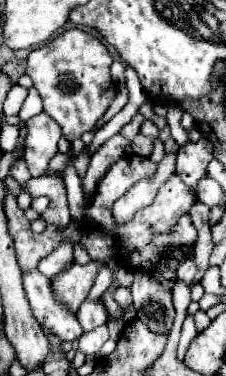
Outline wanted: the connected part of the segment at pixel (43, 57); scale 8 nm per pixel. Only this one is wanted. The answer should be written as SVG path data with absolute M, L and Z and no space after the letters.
M80 28L66 30L48 46L40 46L30 52L26 74L32 78L34 88L44 100L44 112L60 124L66 140L72 142L92 130L112 104L116 88L110 76L110 64L112 56L106 46Z

